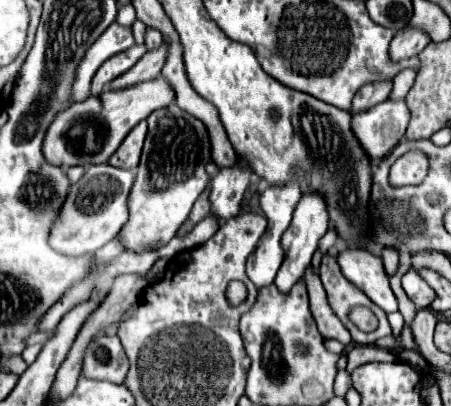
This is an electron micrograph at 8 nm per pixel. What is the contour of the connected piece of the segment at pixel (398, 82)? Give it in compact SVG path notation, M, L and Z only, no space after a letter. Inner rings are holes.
M406 68L406 70L398 72L398 76L394 78L394 88L392 88L390 98L398 100L398 98L406 96L408 90L410 90L410 86L412 86L412 82L414 82L414 78L416 78L416 72L412 68Z

